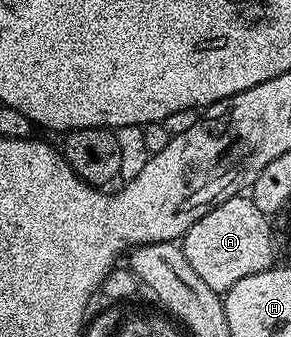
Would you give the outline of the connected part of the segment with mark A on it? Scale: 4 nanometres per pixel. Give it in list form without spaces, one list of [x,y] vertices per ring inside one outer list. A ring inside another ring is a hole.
[[[237,196],[218,204],[208,210],[202,220],[198,220],[182,239],[182,249],[186,260],[190,260],[190,268],[202,276],[202,281],[210,284],[217,292],[226,292],[238,284],[238,280],[246,280],[246,276],[254,276],[263,270],[271,270],[274,265],[274,251],[272,249],[272,226],[269,215],[258,212],[251,197]]]

